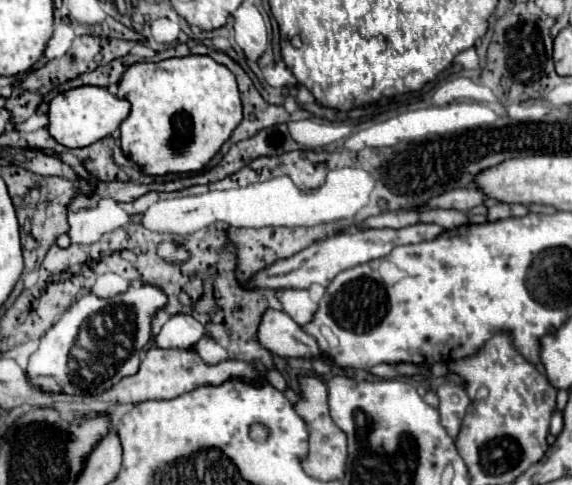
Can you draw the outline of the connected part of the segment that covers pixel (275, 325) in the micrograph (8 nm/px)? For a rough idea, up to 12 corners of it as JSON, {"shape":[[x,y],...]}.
{"shape":[[269,308],[259,342],[281,358],[331,358],[285,312]]}

